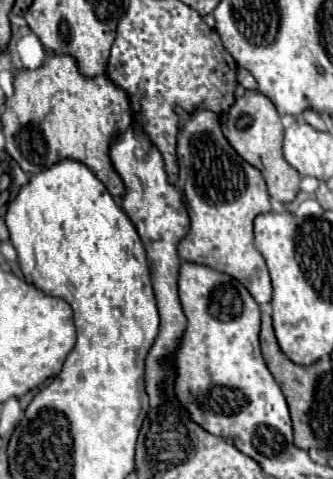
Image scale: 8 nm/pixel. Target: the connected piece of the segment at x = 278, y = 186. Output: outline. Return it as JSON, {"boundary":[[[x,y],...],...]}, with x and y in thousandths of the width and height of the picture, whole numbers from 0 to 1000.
{"boundary":[[[739,188],[733,200],[709,205],[697,225],[673,238],[667,271],[673,271],[673,284],[685,288],[685,296],[697,301],[697,309],[745,342],[769,347],[787,359],[817,413],[829,413],[853,426],[865,426],[889,413],[895,388],[901,388],[901,363],[889,359],[889,351],[877,351],[853,334],[853,322],[847,322],[853,267],[847,267],[847,255],[841,255],[841,238],[829,234],[829,225],[823,225],[823,217],[811,213],[805,200],[793,200],[775,188]]]}

